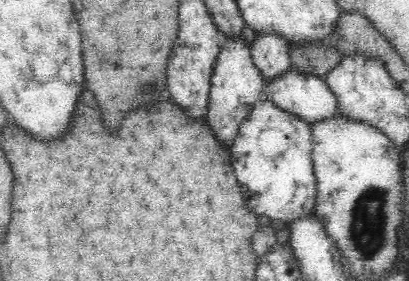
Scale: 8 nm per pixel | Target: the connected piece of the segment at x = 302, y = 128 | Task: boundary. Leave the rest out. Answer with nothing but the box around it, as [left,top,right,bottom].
[229,96,315,223]

